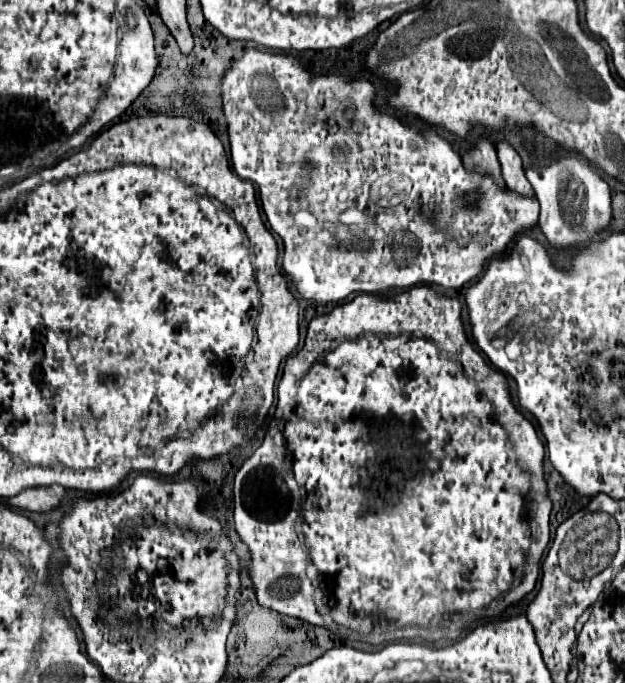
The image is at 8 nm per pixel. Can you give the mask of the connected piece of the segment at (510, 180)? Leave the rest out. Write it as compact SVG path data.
M499 143L497 145L497 155L499 155L499 163L501 163L501 171L503 171L503 179L505 179L507 187L511 191L517 191L523 197L535 199L533 187L529 185L529 181L525 177L521 157L517 155L517 151L509 143Z

